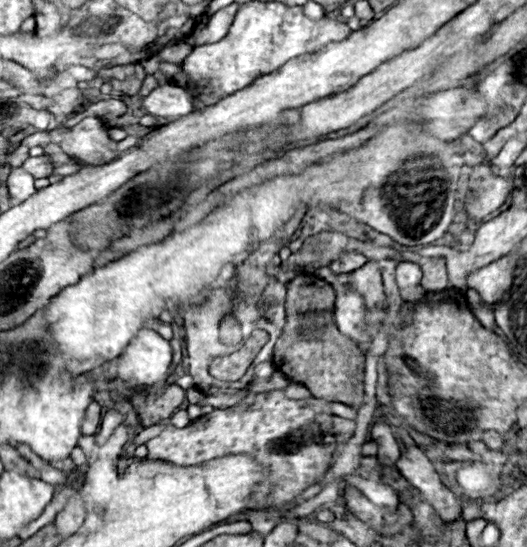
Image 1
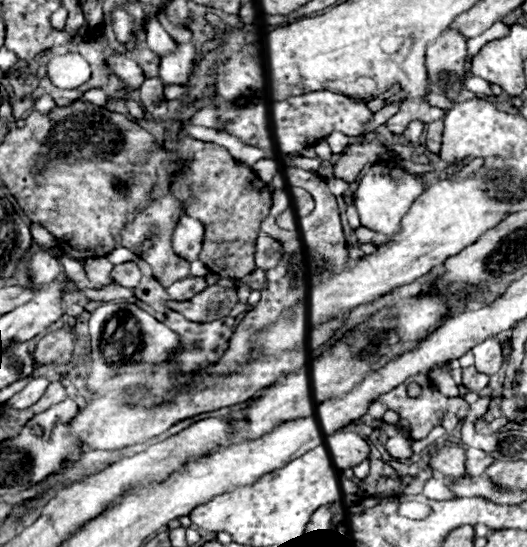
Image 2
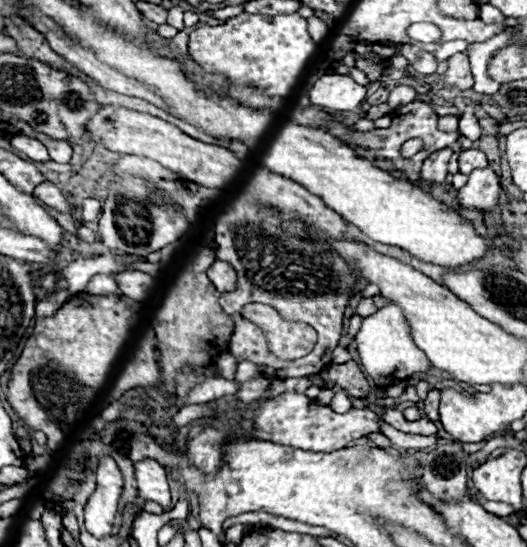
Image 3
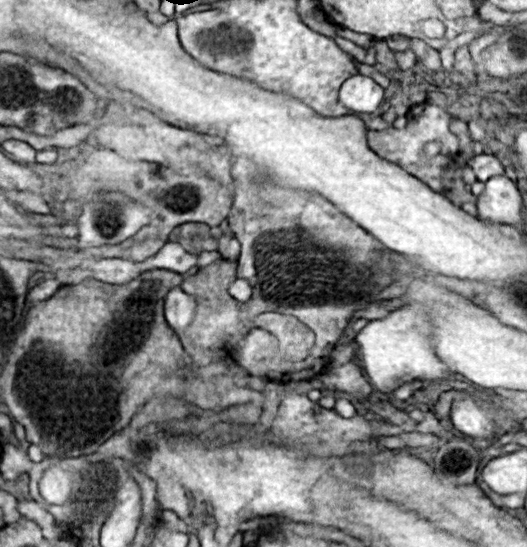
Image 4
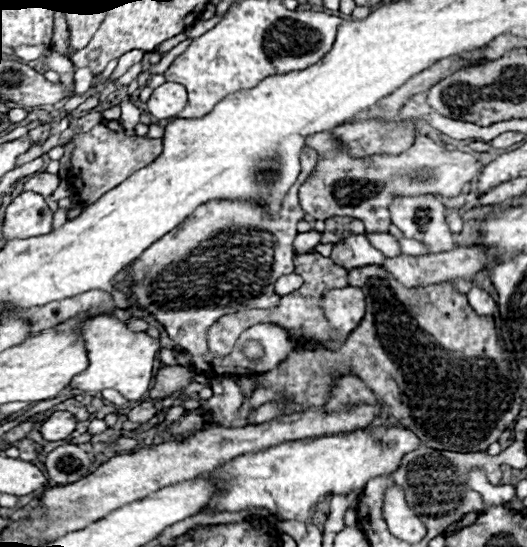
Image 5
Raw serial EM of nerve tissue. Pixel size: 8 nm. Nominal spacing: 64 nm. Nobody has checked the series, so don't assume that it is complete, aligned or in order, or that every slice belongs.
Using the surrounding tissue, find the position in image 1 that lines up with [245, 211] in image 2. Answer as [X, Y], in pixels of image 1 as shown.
[297, 340]

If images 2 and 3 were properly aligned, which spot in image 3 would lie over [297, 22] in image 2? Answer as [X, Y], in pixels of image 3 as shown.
[299, 523]

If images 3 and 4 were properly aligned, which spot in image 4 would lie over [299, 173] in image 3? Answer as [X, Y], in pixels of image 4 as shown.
[324, 182]

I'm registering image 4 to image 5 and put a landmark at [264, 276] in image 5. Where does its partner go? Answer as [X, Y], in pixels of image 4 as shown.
[261, 280]

